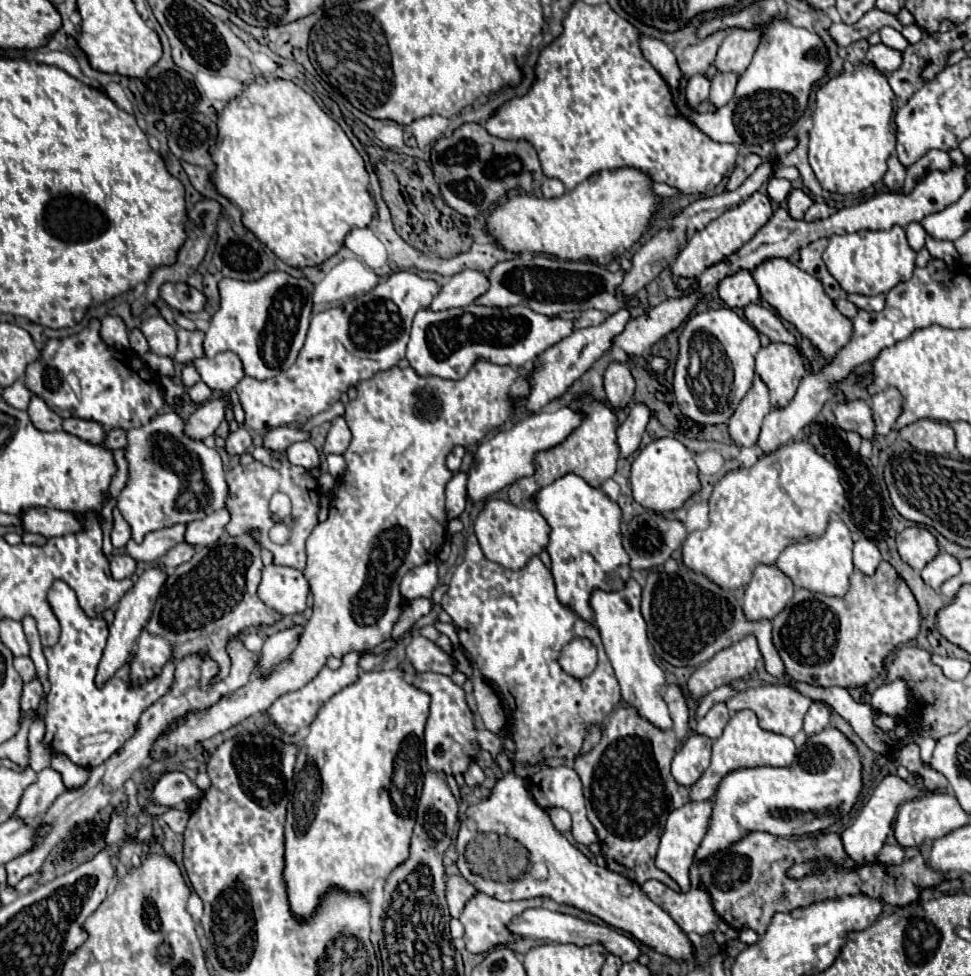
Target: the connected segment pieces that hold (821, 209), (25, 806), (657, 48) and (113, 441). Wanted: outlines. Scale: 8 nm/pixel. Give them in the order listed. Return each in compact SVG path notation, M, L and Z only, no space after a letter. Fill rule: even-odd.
M814 203L806 213L804 213L804 221L816 221L816 219L824 219L828 215L832 215L834 209L830 209L826 203Z
M46 767L42 771L38 771L38 781L32 783L18 805L16 817L32 823L36 817L44 815L48 811L48 807L56 801L56 797L60 793L64 793L64 783L58 771L54 771L52 767Z
M642 37L640 39L640 47L642 47L642 53L644 57L650 61L650 65L666 79L666 77L672 77L676 75L678 81L682 79L682 73L680 73L680 67L676 65L676 57L672 53L672 49L658 41L658 39L650 39L650 37ZM670 69L678 69L678 71L670 71Z
M112 429L112 431L108 431L108 439L106 439L106 447L108 449L122 449L122 447L126 447L126 443L128 443L128 439L126 439L126 429Z

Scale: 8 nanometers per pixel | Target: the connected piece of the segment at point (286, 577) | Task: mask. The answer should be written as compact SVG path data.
M268 565L262 571L258 587L260 599L282 615L296 615L306 609L310 587L302 571L294 567Z

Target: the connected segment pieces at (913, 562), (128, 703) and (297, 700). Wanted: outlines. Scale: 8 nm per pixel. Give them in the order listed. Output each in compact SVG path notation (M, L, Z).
M908 527L896 535L896 549L904 563L920 571L938 553L938 541L924 527Z
M54 581L54 585L48 591L48 603L62 625L62 633L56 645L44 647L44 657L48 661L48 675L52 685L46 699L48 711L44 743L54 753L68 755L72 763L86 769L94 769L96 765L104 763L112 753L116 753L128 737L132 737L140 713L168 691L168 685L172 685L176 663L168 661L160 677L136 689L128 685L128 665L124 665L102 689L96 689L96 665L100 663L106 645L108 625L102 617L86 617L76 601L76 593L64 581Z
M348 653L348 655L342 657L342 667L340 669L322 667L320 673L314 679L310 679L302 689L296 689L296 691L290 691L290 693L280 695L266 709L266 715L270 717L270 721L274 723L274 727L278 727L284 735L296 735L302 727L308 727L314 721L314 717L316 717L316 713L318 713L318 709L322 707L324 701L328 701L340 689L356 683L356 679L358 679L358 659L360 659L358 653Z

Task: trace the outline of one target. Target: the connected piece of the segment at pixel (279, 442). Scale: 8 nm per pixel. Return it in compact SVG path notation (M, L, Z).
M296 425L276 427L276 429L270 429L264 435L262 447L268 449L268 451L284 451L290 443L294 443L294 441L306 441L306 439L308 439L308 433L300 431Z

